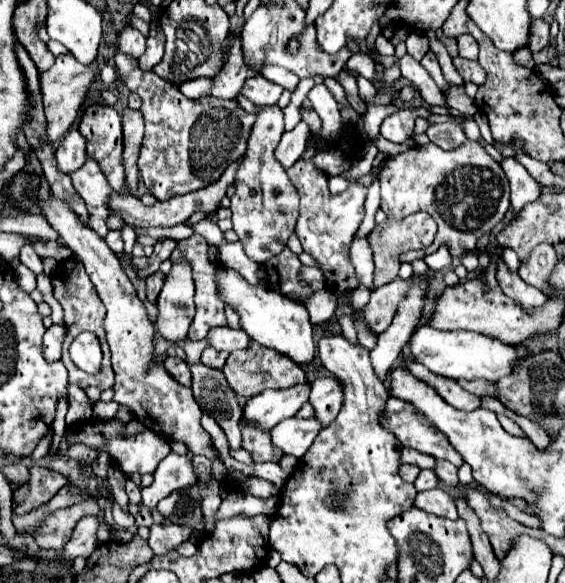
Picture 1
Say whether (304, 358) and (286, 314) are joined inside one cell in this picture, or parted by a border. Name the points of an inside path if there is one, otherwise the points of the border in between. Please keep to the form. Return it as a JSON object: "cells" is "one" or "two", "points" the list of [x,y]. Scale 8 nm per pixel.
{"cells":"one","points":[[288,325]]}

